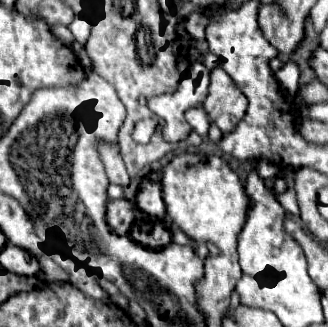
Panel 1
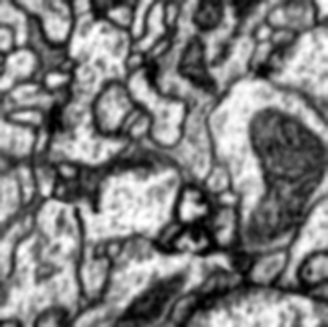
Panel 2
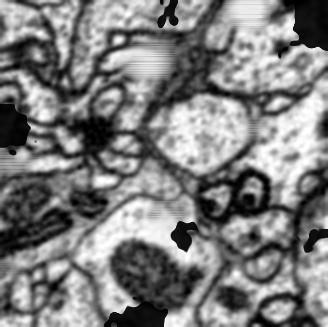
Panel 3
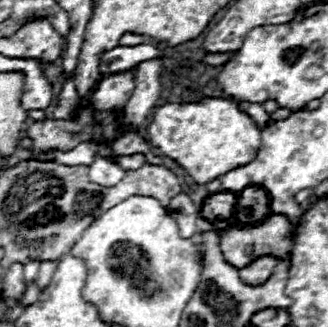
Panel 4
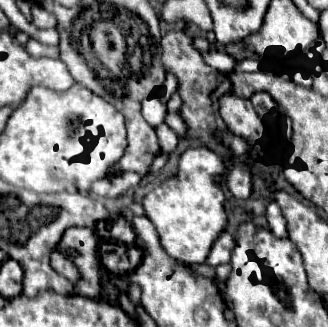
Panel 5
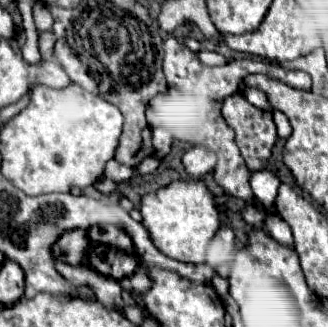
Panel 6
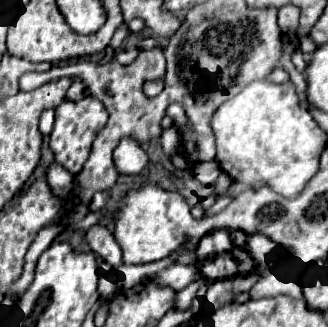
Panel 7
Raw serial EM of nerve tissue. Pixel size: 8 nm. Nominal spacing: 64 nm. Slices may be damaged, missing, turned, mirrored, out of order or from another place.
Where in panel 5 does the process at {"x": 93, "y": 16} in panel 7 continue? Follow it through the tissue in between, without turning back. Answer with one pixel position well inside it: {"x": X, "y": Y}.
{"x": 231, "y": 24}

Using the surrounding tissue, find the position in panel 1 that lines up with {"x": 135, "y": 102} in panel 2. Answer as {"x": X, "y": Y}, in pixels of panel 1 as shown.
{"x": 201, "y": 98}

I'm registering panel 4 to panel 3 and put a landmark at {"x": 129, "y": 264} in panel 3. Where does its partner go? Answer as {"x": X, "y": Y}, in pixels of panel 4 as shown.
{"x": 121, "y": 261}

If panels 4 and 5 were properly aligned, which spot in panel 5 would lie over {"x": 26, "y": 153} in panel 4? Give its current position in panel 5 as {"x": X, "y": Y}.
{"x": 170, "y": 25}

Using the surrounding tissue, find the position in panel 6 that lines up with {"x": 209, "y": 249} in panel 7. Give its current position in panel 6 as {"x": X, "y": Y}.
{"x": 118, "y": 249}

